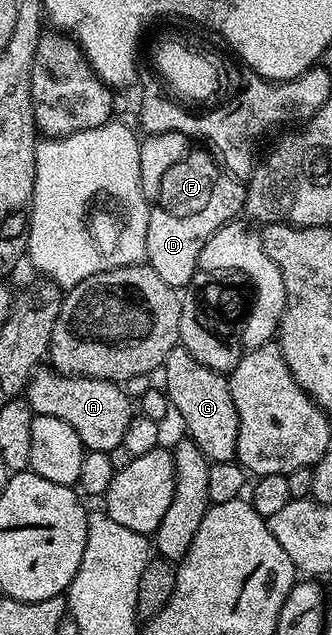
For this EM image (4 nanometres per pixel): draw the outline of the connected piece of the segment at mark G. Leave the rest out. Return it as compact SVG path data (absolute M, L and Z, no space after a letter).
M182 346L169 350L163 360L161 375L174 415L183 419L183 424L187 427L186 435L203 451L208 461L235 460L239 419L237 406L233 406L228 377L224 373L209 370L209 366L201 366L201 362L197 362L197 358L193 358L193 354L189 354L189 350Z

